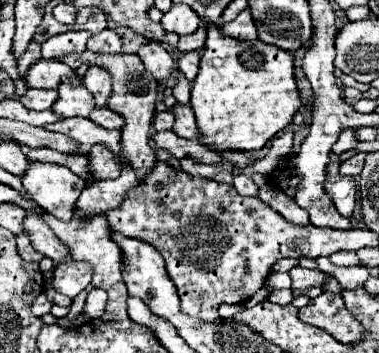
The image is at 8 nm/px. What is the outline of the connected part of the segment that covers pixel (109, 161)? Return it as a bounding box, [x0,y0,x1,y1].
[88,145,120,181]

